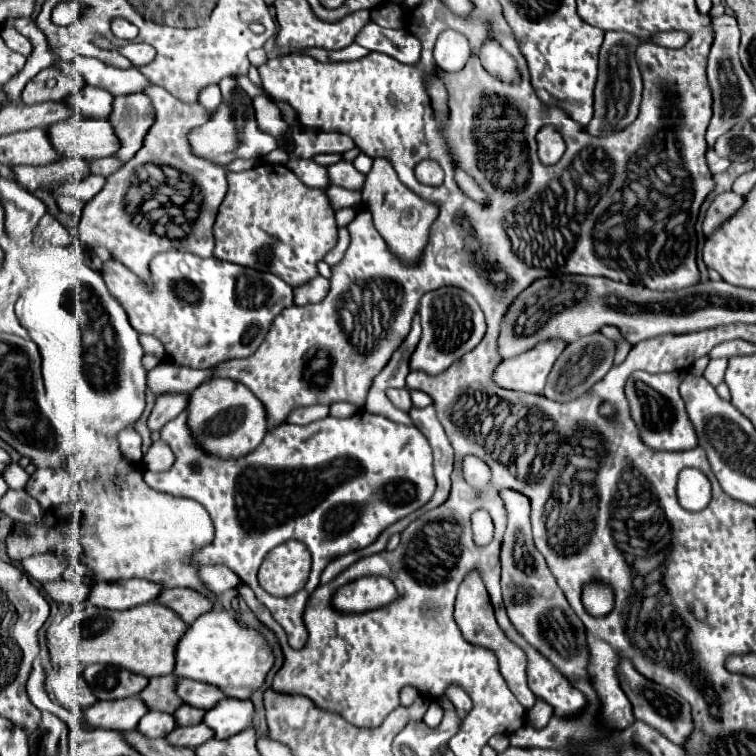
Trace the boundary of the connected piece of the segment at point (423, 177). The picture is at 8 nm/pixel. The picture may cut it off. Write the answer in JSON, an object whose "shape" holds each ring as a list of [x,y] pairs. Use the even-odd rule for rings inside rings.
{"shape":[[[421,161],[415,167],[415,177],[425,185],[441,185],[443,183],[443,169],[435,161]]]}

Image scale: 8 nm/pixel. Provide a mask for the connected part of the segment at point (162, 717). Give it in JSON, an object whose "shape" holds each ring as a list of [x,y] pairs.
{"shape":[[[149,711],[137,725],[137,731],[141,731],[145,737],[149,739],[159,739],[165,737],[167,733],[171,733],[175,729],[175,717],[167,715],[167,713],[159,713],[159,711]]]}

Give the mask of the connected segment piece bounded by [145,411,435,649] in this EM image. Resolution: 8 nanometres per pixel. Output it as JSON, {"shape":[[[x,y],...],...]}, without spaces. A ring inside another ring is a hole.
{"shape":[[[185,411],[167,423],[161,431],[161,439],[171,447],[175,455],[175,463],[169,471],[163,473],[145,473],[145,483],[163,493],[171,493],[177,497],[189,497],[199,501],[213,525],[215,525],[215,539],[195,553],[195,563],[199,565],[227,565],[233,569],[245,585],[249,585],[255,597],[271,611],[273,619],[285,629],[289,637],[289,645],[299,649],[307,641],[307,631],[301,621],[303,607],[309,595],[319,585],[319,577],[329,561],[337,559],[339,555],[347,555],[351,551],[363,549],[371,545],[379,533],[399,521],[401,517],[417,511],[425,505],[433,491],[435,491],[435,477],[433,477],[433,455],[427,439],[421,435],[417,427],[407,427],[389,421],[383,415],[373,415],[369,411],[359,411],[359,415],[351,419],[333,419],[327,417],[325,421],[315,421],[307,427],[285,423],[275,431],[267,433],[263,443],[245,457],[239,459],[219,459],[209,457],[201,449],[193,445],[191,431],[187,427]],[[285,541],[303,541],[311,551],[312,564],[307,585],[291,595],[291,597],[273,597],[263,591],[257,583],[257,571],[263,557],[277,545]]]}

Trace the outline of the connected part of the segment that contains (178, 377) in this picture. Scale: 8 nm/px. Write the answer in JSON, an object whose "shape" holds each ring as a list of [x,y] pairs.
{"shape":[[[161,361],[157,367],[153,367],[147,373],[147,387],[155,395],[165,393],[183,393],[189,395],[193,389],[197,389],[201,383],[209,379],[211,371],[199,371],[189,367],[179,367],[171,361]]]}

